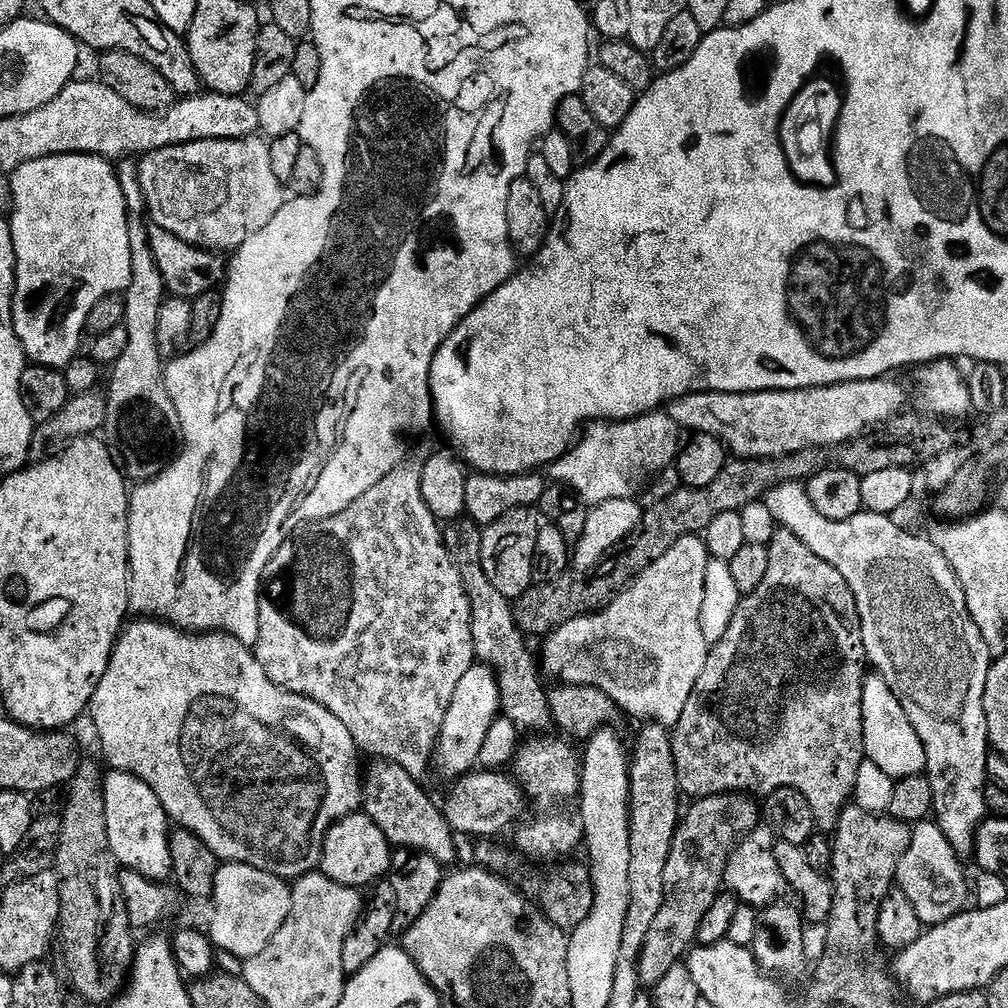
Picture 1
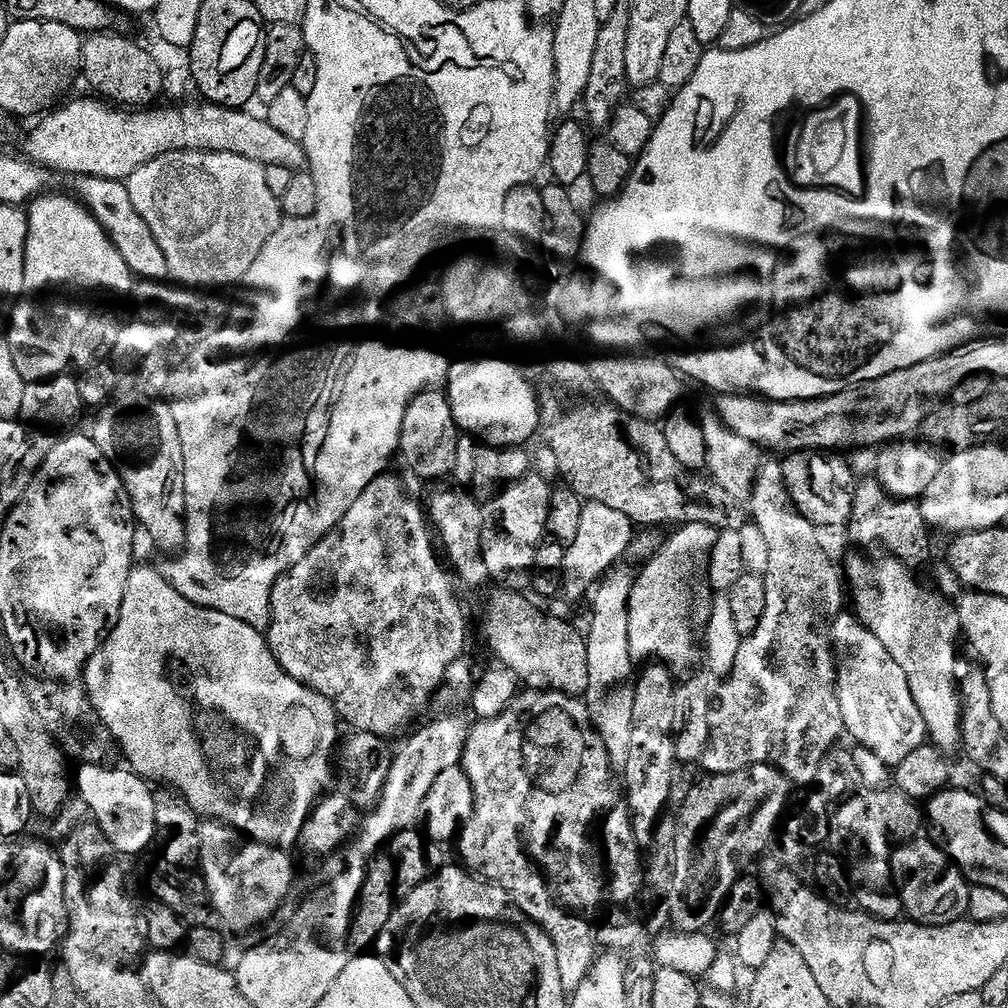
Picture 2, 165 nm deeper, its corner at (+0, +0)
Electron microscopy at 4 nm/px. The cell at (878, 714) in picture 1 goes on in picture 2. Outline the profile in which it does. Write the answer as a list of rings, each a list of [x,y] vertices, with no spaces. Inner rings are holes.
[[[841,614],[834,621],[834,631],[831,633],[836,657],[836,689],[838,690],[838,702],[842,706],[842,718],[844,719],[844,731],[849,737],[856,739],[855,743],[866,750],[872,750],[890,766],[900,764],[914,750],[918,750],[926,742],[928,731],[926,722],[914,702],[914,696],[910,694],[909,683],[906,682],[906,674],[902,674],[898,662],[890,658],[890,650],[878,642],[874,634],[854,614]]]

